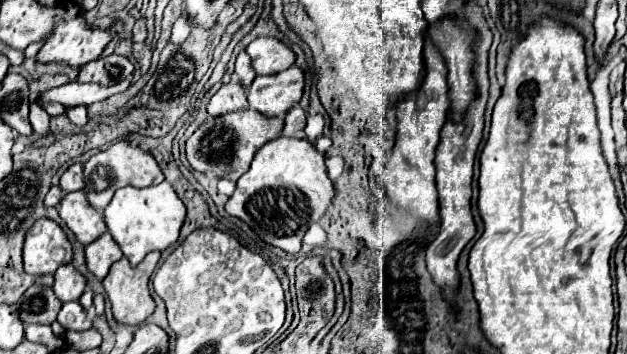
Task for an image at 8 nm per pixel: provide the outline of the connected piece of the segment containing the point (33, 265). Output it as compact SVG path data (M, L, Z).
M40 218L24 238L22 258L28 274L54 274L58 266L72 262L72 244L58 222Z

